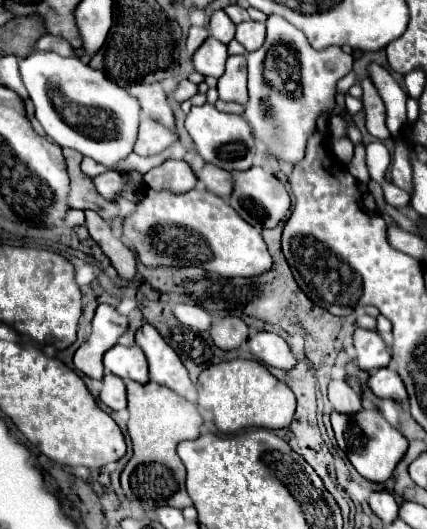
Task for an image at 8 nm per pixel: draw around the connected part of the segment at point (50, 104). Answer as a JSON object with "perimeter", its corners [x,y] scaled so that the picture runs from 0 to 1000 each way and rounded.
{"perimeter":[[[84,95],[47,113],[47,140],[80,193],[84,223],[131,272],[183,284],[248,318],[262,318],[309,287],[328,227],[328,197],[290,166],[258,155],[234,132],[211,129],[178,106],[155,110],[131,98]]]}

